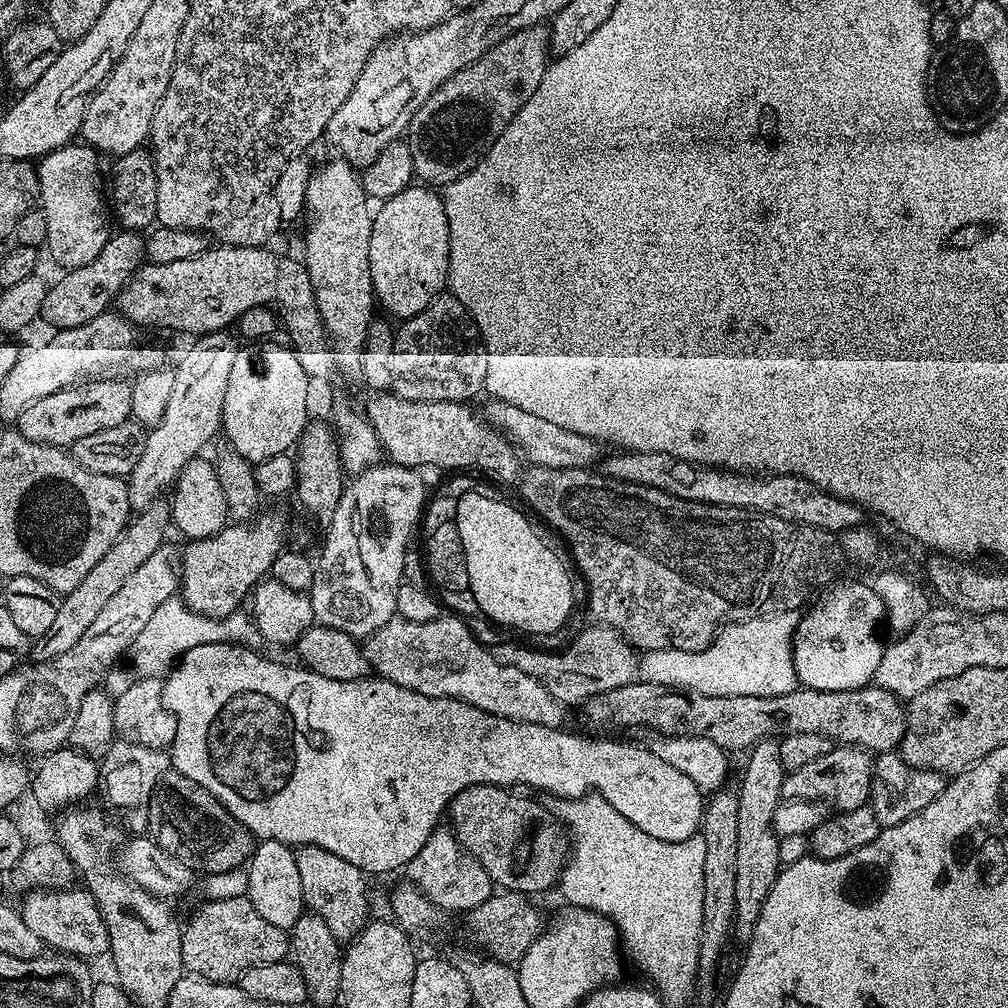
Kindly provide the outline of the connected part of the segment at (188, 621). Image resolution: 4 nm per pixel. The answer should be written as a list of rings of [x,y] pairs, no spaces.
[[[173,598],[162,602],[154,614],[150,614],[150,622],[146,622],[142,634],[134,638],[131,648],[126,653],[128,668],[113,666],[106,673],[106,691],[109,696],[115,698],[126,694],[130,686],[134,686],[136,680],[143,680],[146,676],[160,676],[167,673],[185,656],[194,646],[206,646],[207,644],[238,644],[245,648],[260,650],[265,647],[262,634],[256,628],[255,619],[251,615],[237,610],[229,616],[213,618],[203,616],[194,610],[190,610],[183,599]]]

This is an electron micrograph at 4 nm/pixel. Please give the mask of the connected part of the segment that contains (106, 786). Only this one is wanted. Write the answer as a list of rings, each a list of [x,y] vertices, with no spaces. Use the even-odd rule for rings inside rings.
[[[127,738],[113,740],[110,750],[102,757],[102,763],[100,764],[100,775],[102,779],[98,788],[101,793],[104,791],[105,802],[103,801],[103,803],[109,809],[112,807],[120,815],[120,820],[129,828],[129,833],[144,834],[149,831],[148,803],[152,801],[152,792],[155,790],[157,782],[162,779],[165,772],[169,771],[169,768],[170,756],[167,751],[159,748],[147,748],[141,744],[137,744],[135,740]]]

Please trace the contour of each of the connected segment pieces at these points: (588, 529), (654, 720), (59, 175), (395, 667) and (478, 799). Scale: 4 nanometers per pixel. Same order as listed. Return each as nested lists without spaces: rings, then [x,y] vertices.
[[[532,466],[519,477],[519,484],[521,498],[554,531],[564,535],[564,540],[568,543],[568,548],[572,551],[572,556],[576,559],[576,564],[580,567],[585,582],[588,583],[588,604],[592,607],[593,614],[596,615],[595,619],[619,632],[633,648],[644,652],[667,648],[697,652],[708,648],[728,624],[741,624],[744,620],[753,620],[759,616],[773,616],[775,612],[794,612],[803,609],[817,593],[829,587],[839,577],[836,575],[839,574],[840,567],[846,564],[839,539],[833,533],[821,528],[785,522],[782,518],[767,516],[761,512],[747,512],[745,508],[723,508],[717,504],[703,504],[693,500],[674,498],[674,494],[666,494],[662,490],[609,480],[608,477],[586,468],[554,470]]]
[[[633,682],[626,686],[618,686],[618,690],[594,694],[594,698],[584,701],[582,711],[585,718],[596,728],[653,728],[653,733],[662,736],[710,738],[710,742],[714,742],[729,754],[750,750],[759,740],[800,734],[822,735],[837,745],[866,748],[873,754],[894,752],[899,749],[904,737],[906,715],[901,697],[875,686],[854,690],[814,690],[798,686],[790,694],[777,696],[711,696],[670,684],[647,682]]]
[[[73,142],[38,160],[38,204],[48,220],[46,249],[64,270],[94,262],[98,254],[102,254],[110,235],[110,216],[106,211],[105,193],[104,196],[100,193],[100,168],[96,159],[96,149],[83,142]]]
[[[442,614],[438,619],[424,623],[392,617],[390,622],[365,639],[363,650],[369,667],[377,675],[397,686],[414,690],[415,693],[426,694],[427,697],[452,697],[476,709],[486,710],[498,718],[510,718],[514,722],[526,722],[547,728],[565,727],[565,705],[559,704],[556,698],[551,696],[537,676],[518,664],[501,664],[460,619],[448,614]]]
[[[479,784],[478,786],[470,786],[466,790],[462,790],[462,794],[458,794],[452,799],[452,803],[446,809],[446,820],[449,820],[450,831],[455,836],[461,846],[464,847],[468,855],[474,857],[486,870],[486,874],[492,879],[493,885],[497,889],[505,892],[523,892],[525,894],[533,894],[532,892],[544,892],[547,888],[555,889],[560,883],[560,875],[564,872],[564,866],[570,859],[570,837],[563,824],[552,815],[547,807],[544,808],[536,800],[531,800],[528,796],[515,796],[515,791],[509,790],[507,787],[498,784]]]

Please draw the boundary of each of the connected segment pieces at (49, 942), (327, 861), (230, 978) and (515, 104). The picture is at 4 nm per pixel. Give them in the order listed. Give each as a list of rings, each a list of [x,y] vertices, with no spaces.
[[[69,886],[59,890],[32,890],[27,893],[20,917],[42,938],[42,942],[57,953],[66,956],[105,955],[108,952],[108,931],[96,900],[80,886]]]
[[[313,844],[297,847],[295,854],[307,911],[322,917],[326,926],[330,926],[330,934],[334,934],[336,940],[355,940],[370,920],[368,888],[364,885],[365,873],[358,866],[346,862],[346,858],[338,858],[338,854],[330,854],[330,850],[322,850]]]
[[[247,895],[238,898],[208,900],[182,928],[182,962],[193,976],[211,980],[213,984],[239,981],[250,966],[278,962],[290,952],[290,936],[285,929],[266,922],[248,901]]]
[[[535,24],[502,38],[469,68],[458,70],[458,74],[446,78],[446,82],[442,82],[442,86],[438,86],[438,90],[434,90],[426,102],[422,102],[406,129],[406,143],[413,159],[415,179],[428,186],[447,186],[467,176],[486,150],[519,117],[520,107],[530,98],[530,94],[534,94],[534,90],[538,90],[538,82],[542,82],[542,74],[548,69],[549,63],[549,29],[544,24]]]

